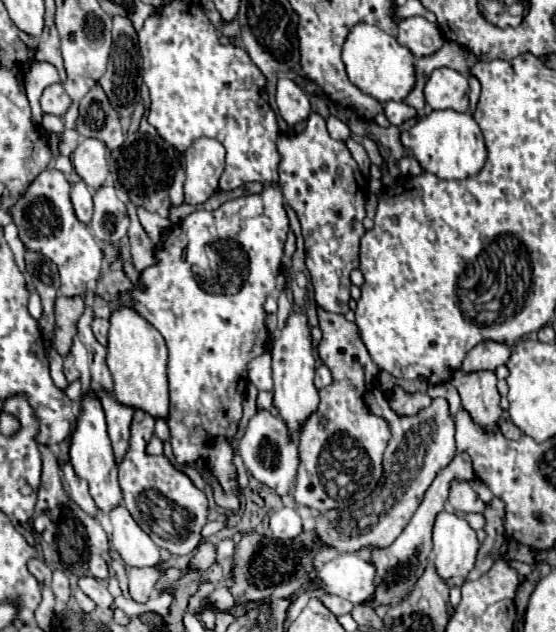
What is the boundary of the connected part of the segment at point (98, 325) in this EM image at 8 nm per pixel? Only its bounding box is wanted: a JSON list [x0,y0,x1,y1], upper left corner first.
[93,318,109,346]

